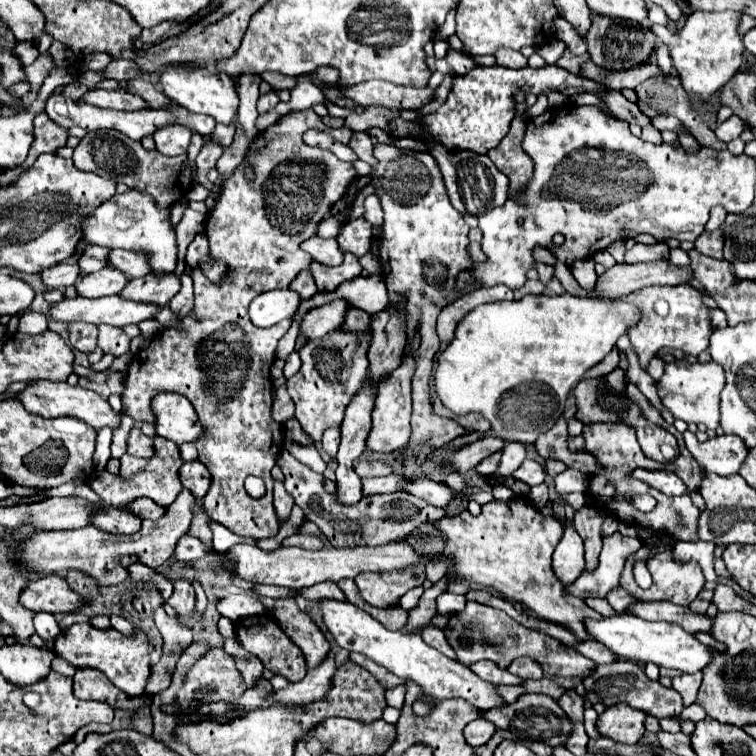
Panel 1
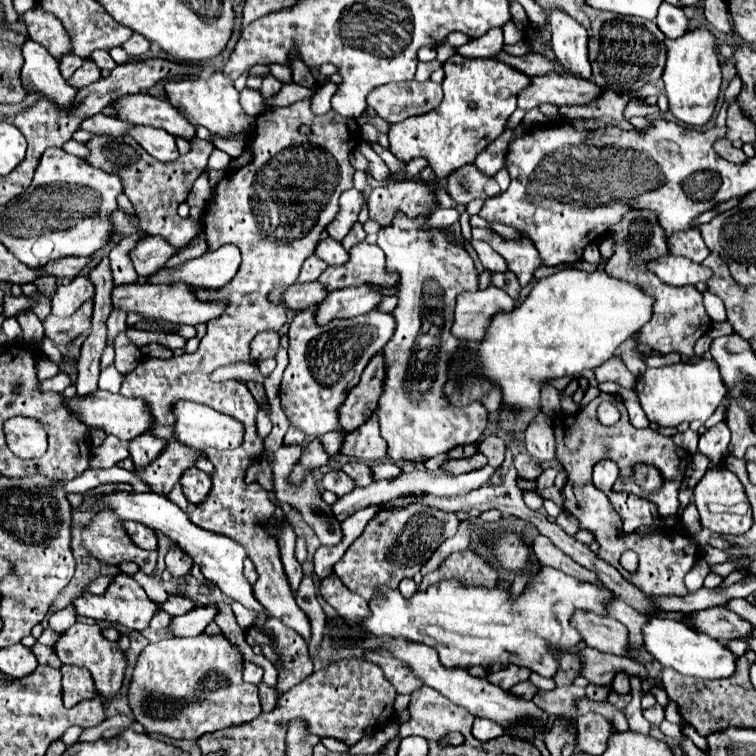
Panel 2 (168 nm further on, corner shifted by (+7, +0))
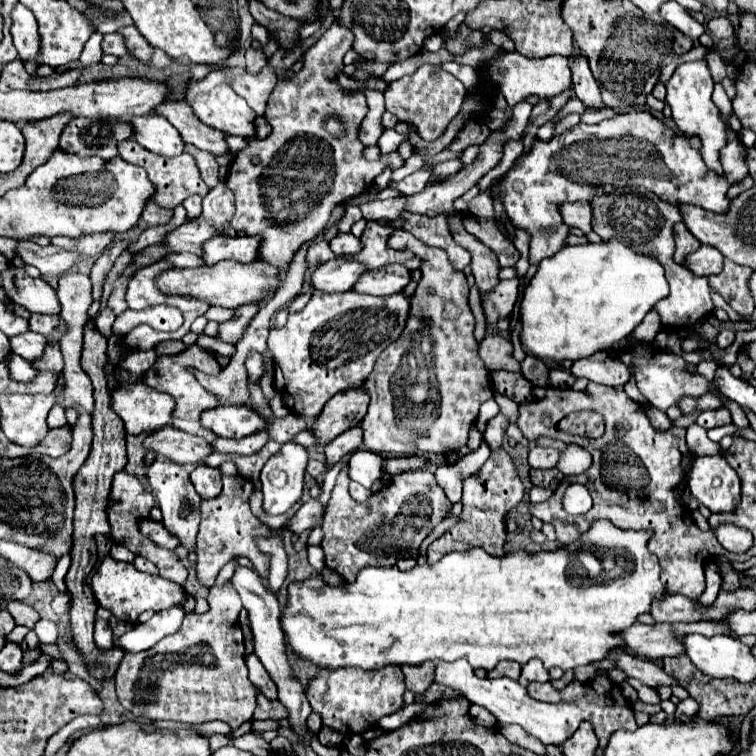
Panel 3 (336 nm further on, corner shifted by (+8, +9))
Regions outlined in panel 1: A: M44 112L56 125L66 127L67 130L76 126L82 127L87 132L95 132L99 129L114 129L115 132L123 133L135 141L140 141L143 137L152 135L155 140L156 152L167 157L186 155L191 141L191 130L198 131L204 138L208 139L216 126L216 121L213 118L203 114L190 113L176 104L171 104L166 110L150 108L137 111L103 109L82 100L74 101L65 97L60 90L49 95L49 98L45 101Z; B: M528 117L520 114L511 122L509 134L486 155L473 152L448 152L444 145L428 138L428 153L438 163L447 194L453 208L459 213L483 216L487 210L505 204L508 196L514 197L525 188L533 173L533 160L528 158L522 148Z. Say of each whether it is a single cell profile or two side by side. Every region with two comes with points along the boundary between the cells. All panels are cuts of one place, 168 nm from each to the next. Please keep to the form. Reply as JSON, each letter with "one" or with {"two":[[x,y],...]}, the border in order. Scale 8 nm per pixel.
{"A":{"two":[[190,130],[183,124],[170,123],[161,126],[152,135]]},"B":{"two":[[487,154],[486,156],[508,179],[509,195]]}}

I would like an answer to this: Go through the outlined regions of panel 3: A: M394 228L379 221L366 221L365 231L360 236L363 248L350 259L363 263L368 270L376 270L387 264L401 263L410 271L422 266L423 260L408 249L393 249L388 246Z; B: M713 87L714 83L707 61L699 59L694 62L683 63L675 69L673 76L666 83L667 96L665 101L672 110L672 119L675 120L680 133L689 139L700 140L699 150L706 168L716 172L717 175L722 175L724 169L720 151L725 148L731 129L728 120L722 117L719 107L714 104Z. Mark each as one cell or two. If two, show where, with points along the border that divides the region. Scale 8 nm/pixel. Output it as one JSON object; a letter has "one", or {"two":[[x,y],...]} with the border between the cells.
{"A":"one","B":"one"}

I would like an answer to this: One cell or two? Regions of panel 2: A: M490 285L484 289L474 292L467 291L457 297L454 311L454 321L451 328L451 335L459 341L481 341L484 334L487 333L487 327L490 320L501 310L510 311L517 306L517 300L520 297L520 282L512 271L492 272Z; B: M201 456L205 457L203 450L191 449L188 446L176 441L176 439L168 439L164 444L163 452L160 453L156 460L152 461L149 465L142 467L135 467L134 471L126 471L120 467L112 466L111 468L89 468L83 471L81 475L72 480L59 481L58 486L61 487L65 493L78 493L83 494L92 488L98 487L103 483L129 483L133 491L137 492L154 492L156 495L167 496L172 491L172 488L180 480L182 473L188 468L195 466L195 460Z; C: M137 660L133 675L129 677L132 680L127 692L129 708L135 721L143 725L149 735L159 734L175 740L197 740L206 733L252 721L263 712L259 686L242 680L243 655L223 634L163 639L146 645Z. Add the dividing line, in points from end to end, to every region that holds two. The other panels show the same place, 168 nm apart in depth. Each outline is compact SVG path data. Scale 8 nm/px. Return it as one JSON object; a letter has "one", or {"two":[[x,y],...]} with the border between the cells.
{"A":{"two":[[491,284],[501,288],[515,301]]},"B":{"two":[[130,472],[139,477],[151,491]]},"C":"one"}

